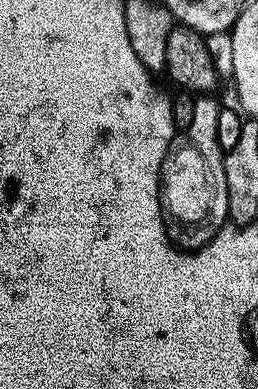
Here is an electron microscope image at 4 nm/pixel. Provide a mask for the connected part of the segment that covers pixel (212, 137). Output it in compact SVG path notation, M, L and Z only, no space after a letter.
M211 97L194 100L191 124L176 134L159 173L159 204L167 218L167 235L184 253L194 253L210 245L231 218L229 189L225 181L225 152L217 141L221 107L215 101Z

